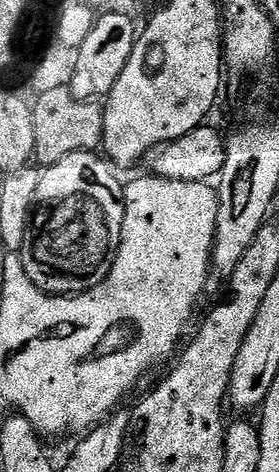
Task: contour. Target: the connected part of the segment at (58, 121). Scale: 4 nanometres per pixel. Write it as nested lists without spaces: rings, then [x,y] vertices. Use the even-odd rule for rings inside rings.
[[[68,86],[44,88],[40,95],[31,105],[34,132],[34,160],[40,166],[46,167],[53,163],[61,163],[65,155],[74,153],[93,153],[102,146],[103,128],[103,105],[94,101],[82,101],[72,95]]]

